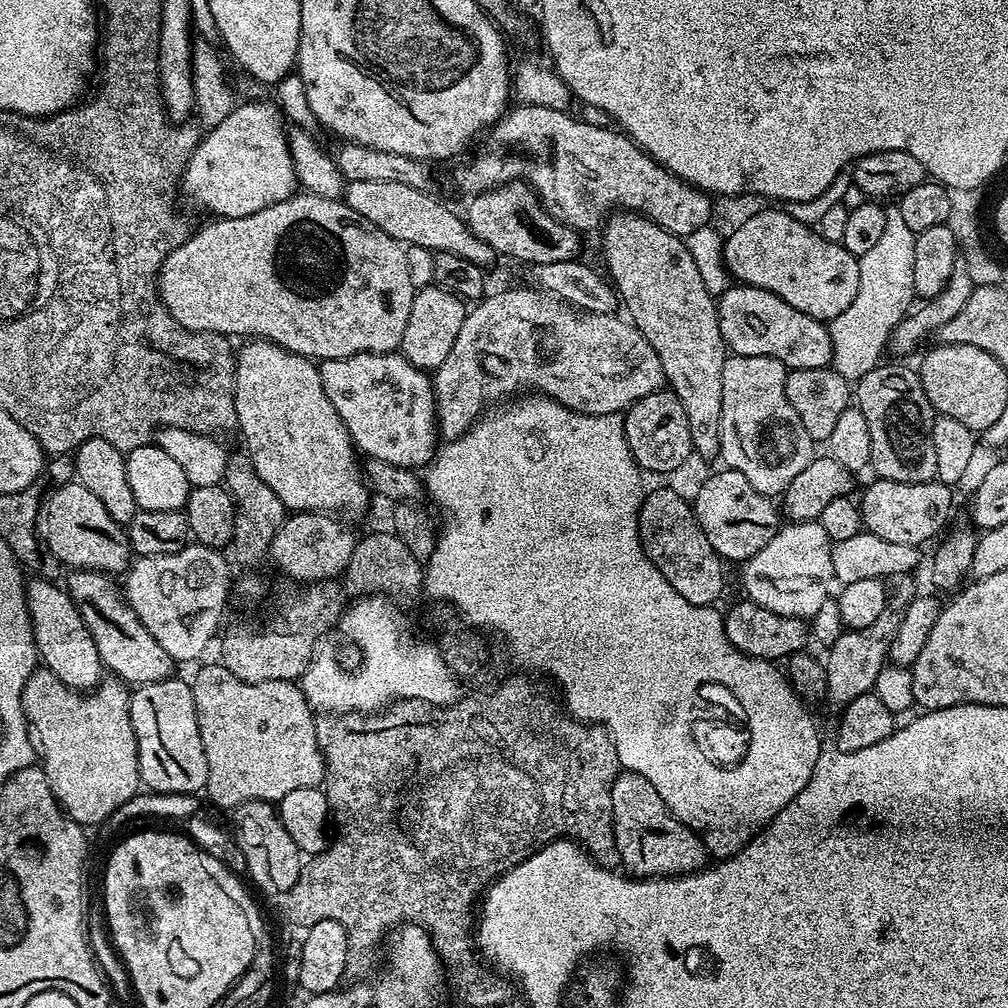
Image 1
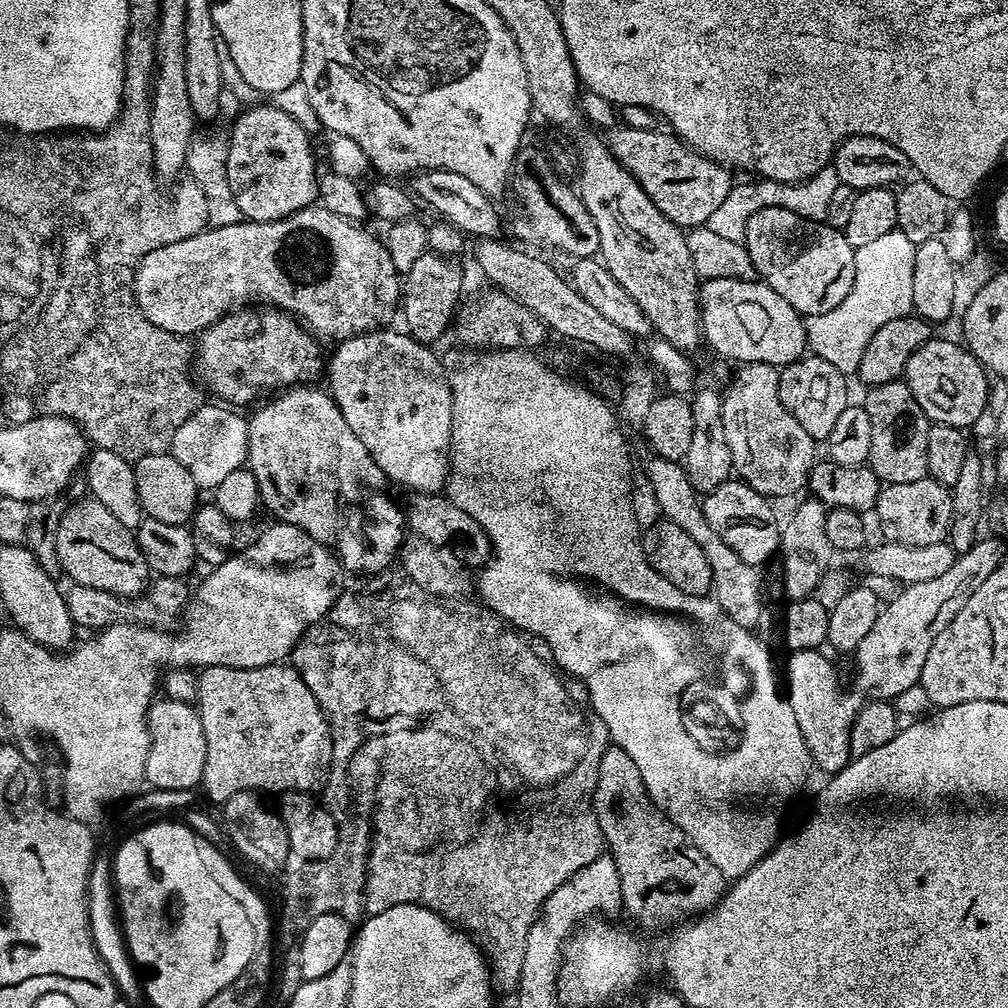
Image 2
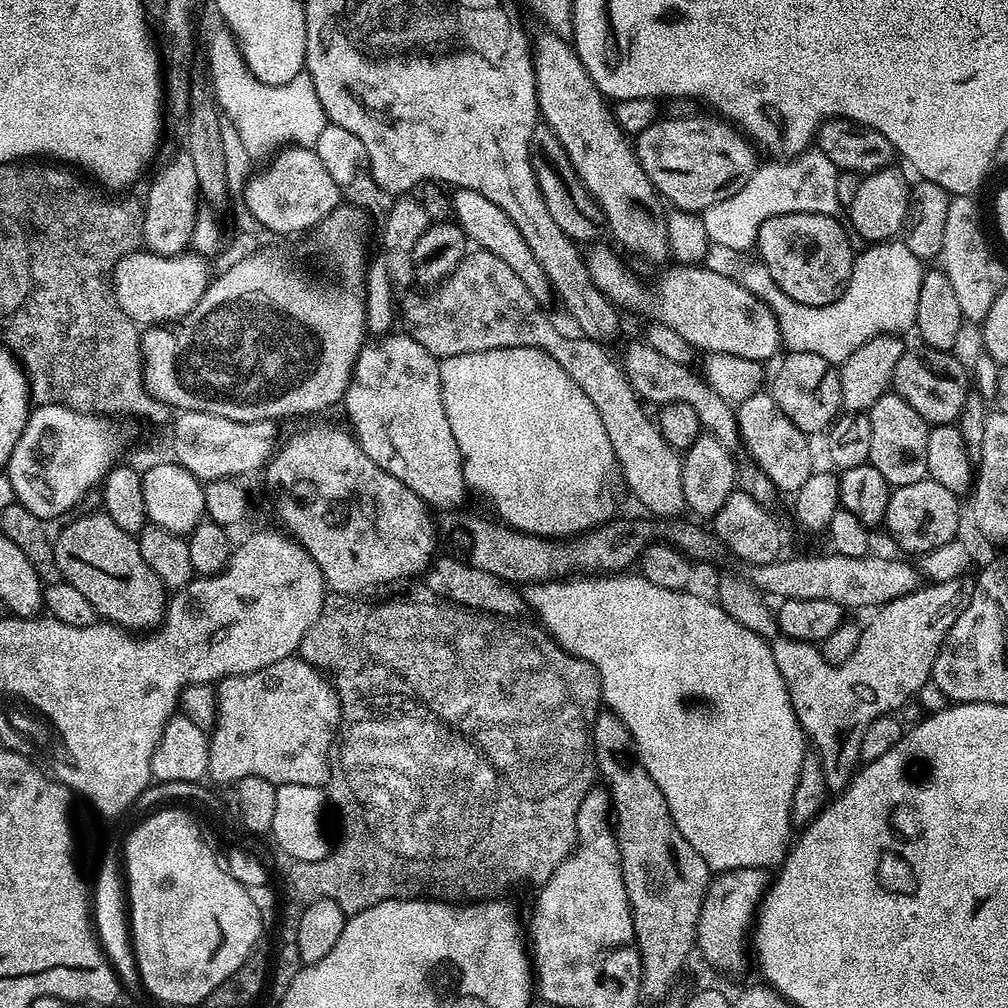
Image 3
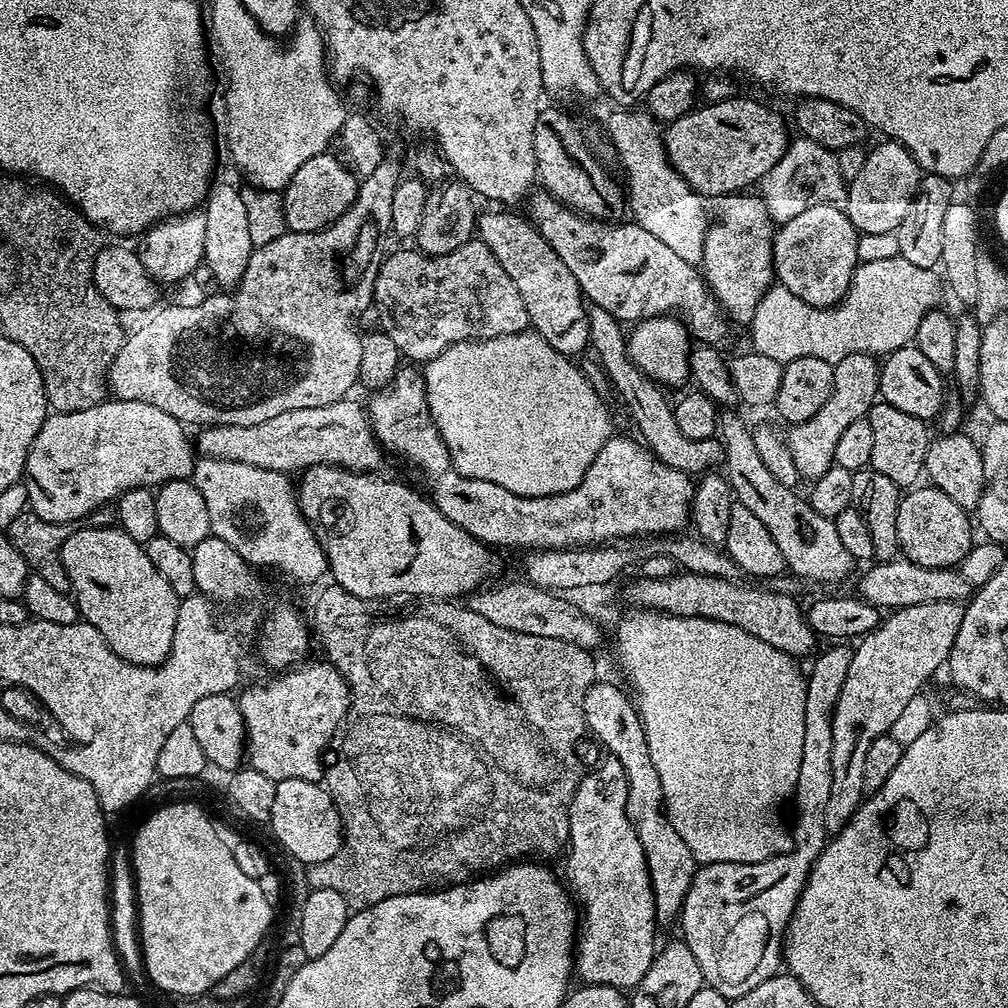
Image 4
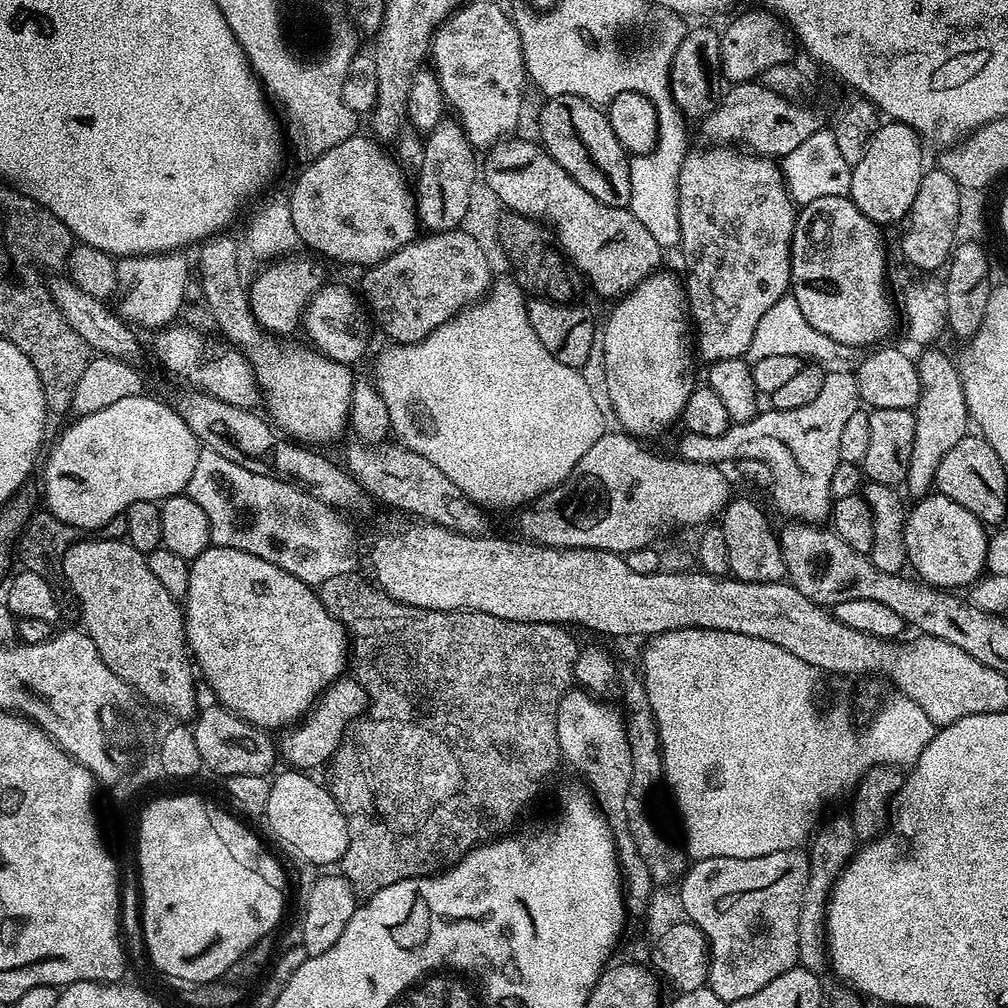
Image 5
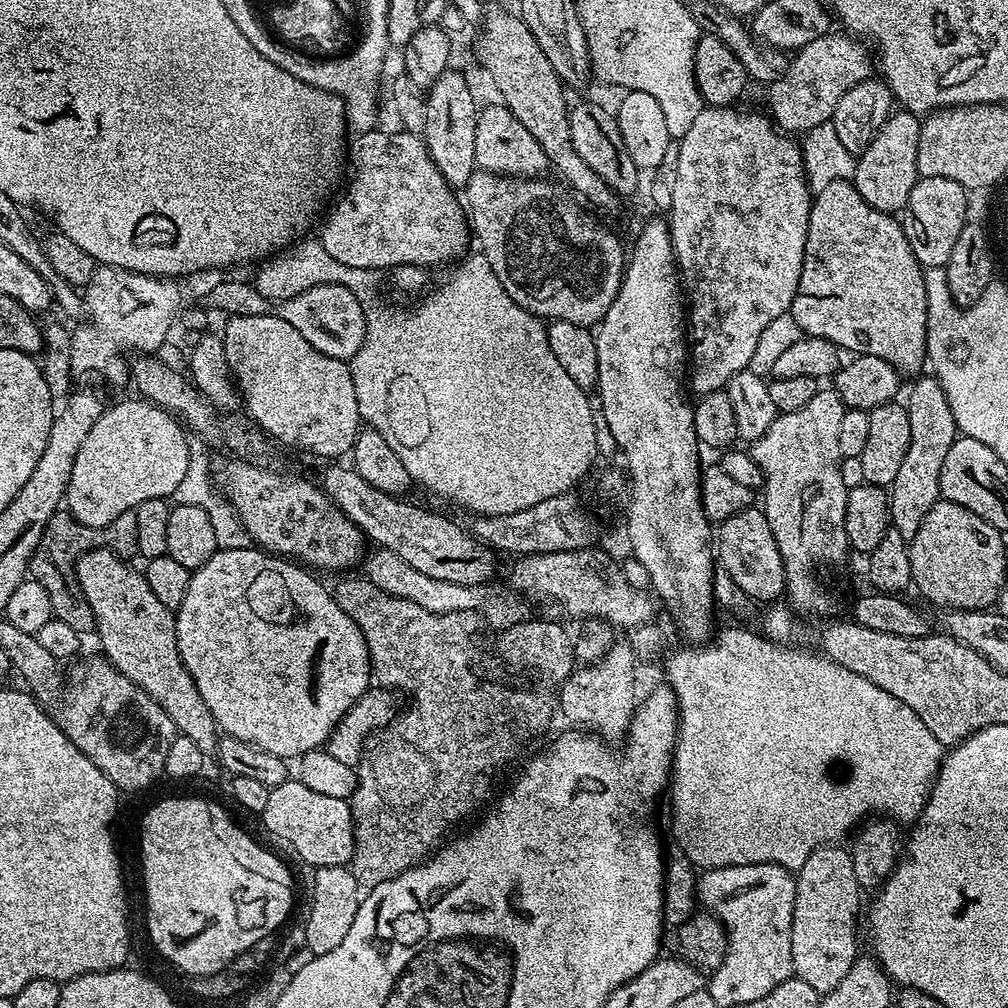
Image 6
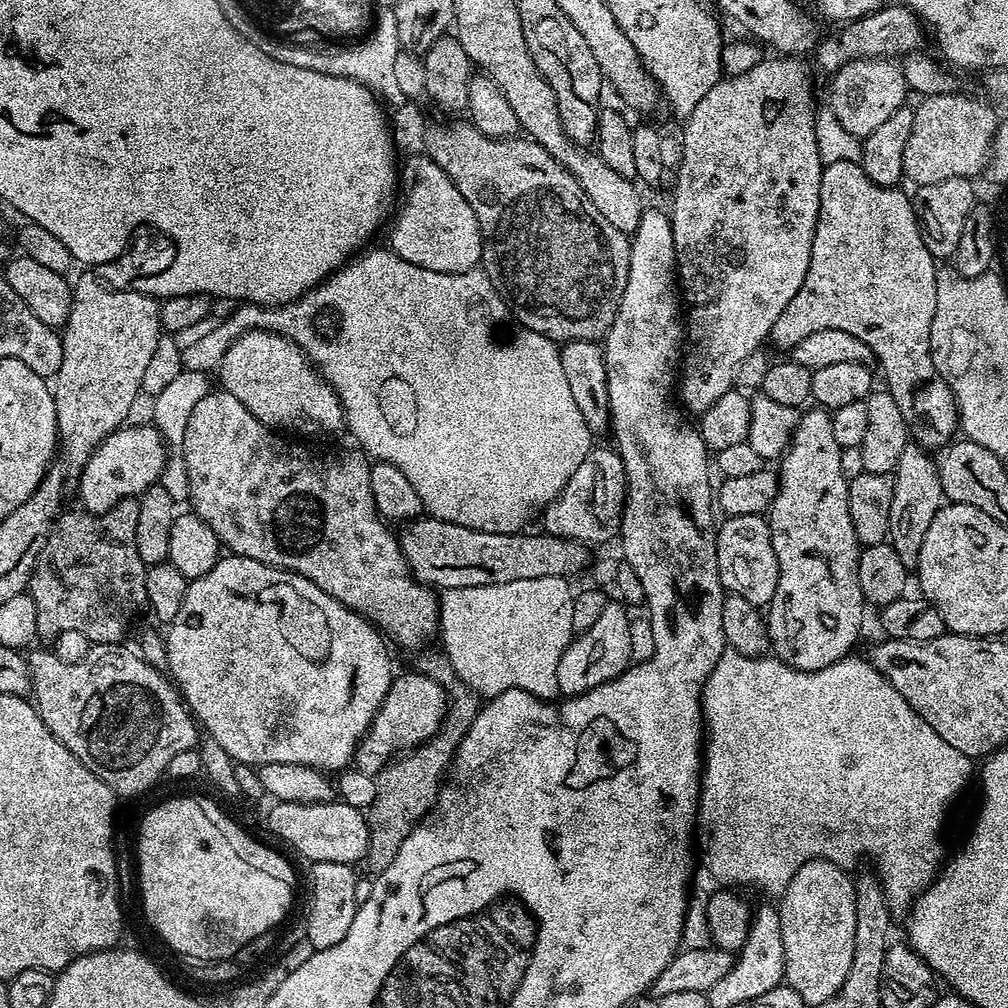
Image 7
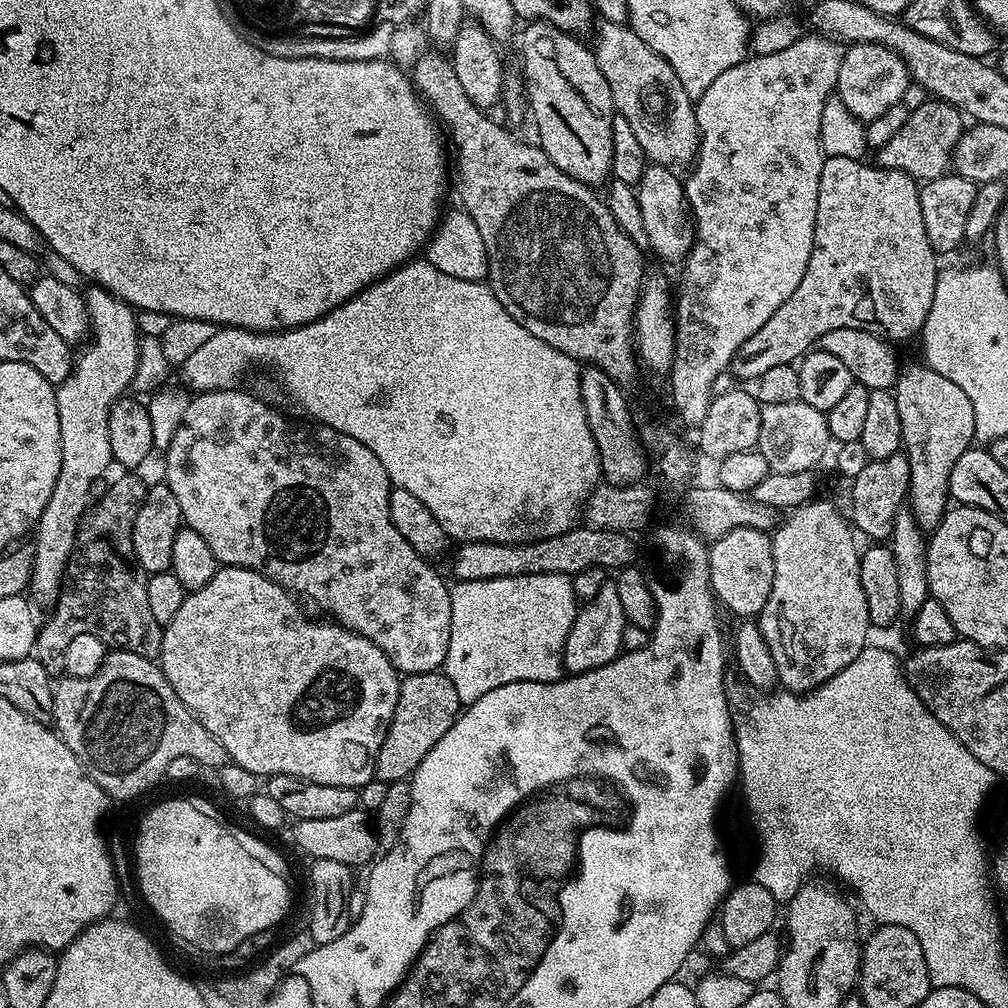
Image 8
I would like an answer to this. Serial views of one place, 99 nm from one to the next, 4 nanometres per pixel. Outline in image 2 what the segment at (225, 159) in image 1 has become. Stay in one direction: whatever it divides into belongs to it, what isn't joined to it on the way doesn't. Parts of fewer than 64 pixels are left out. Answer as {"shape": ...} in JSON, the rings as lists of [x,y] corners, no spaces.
{"shape":[[[244,112],[232,128],[228,145],[228,178],[245,221],[270,224],[317,203],[318,171],[309,133],[293,116],[277,112]]]}

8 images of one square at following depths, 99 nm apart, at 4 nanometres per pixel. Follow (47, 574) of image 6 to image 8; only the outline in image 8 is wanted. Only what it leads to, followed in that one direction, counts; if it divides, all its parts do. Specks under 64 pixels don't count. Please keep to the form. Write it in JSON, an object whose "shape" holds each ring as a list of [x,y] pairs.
{"shape":[[[110,488],[106,489],[104,497],[100,501],[98,500],[80,517],[76,545],[68,560],[68,571],[60,590],[60,596],[49,611],[53,612],[49,614],[48,621],[45,624],[43,621],[39,625],[36,634],[34,655],[50,674],[64,672],[66,646],[70,646],[70,638],[75,638],[78,634],[94,634],[98,638],[102,638],[102,642],[106,646],[133,652],[147,660],[156,660],[162,650],[164,630],[162,625],[155,620],[154,613],[150,611],[150,597],[146,595],[149,573],[137,564],[136,558],[132,554],[135,511],[131,507],[128,509],[128,500],[124,495],[113,492]]]}

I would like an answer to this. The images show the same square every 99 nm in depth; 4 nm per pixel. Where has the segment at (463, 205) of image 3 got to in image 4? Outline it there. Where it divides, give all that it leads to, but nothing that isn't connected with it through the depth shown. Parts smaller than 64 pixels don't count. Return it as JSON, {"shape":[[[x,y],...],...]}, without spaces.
{"shape":[[[500,210],[504,212],[488,212],[479,217],[478,239],[490,248],[494,257],[502,264],[503,270],[509,274],[510,279],[518,288],[518,294],[526,308],[528,322],[531,331],[537,332],[541,338],[554,350],[558,350],[563,356],[574,358],[590,344],[590,322],[588,321],[588,308],[583,292],[580,291],[578,282],[570,270],[566,270],[566,262],[554,254],[554,250],[542,238],[542,234],[536,229],[531,220],[520,216],[516,210]]]}

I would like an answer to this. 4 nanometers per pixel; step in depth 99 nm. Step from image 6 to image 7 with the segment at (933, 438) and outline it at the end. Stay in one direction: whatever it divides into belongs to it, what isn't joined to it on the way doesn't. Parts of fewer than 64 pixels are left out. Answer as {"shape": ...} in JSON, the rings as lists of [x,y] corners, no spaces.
{"shape":[[[909,442],[898,458],[894,473],[894,498],[890,501],[890,530],[887,543],[902,558],[910,570],[915,569],[918,554],[922,554],[922,538],[926,538],[926,529],[934,522],[934,514],[945,503],[944,491],[940,485],[940,469],[935,459],[931,460],[929,449],[921,448],[915,442]]]}

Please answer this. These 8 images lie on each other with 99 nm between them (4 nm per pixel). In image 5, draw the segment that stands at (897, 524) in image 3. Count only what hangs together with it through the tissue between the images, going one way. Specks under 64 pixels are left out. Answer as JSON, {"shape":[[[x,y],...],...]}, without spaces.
{"shape":[[[929,494],[913,504],[916,505],[907,509],[908,517],[904,523],[906,554],[908,564],[914,570],[912,572],[925,584],[945,590],[964,590],[975,584],[986,572],[989,533],[985,525],[974,514],[970,514],[970,510],[939,494]]]}

